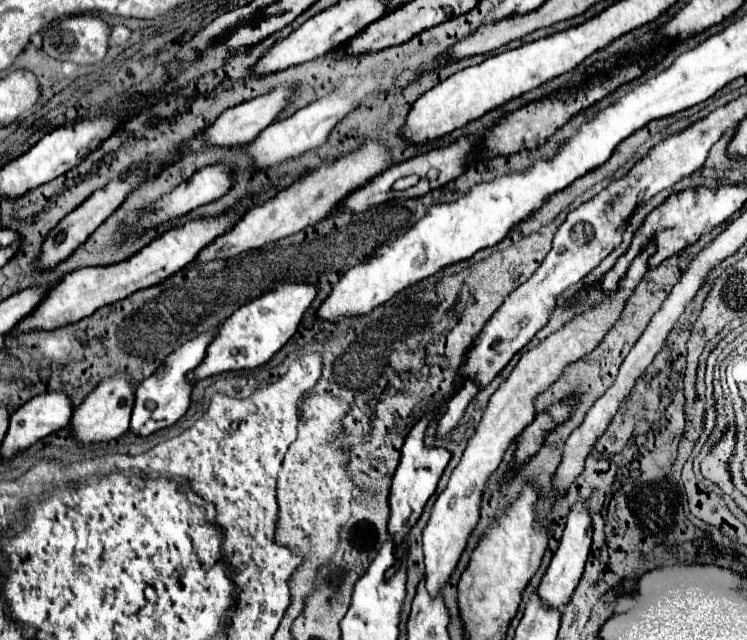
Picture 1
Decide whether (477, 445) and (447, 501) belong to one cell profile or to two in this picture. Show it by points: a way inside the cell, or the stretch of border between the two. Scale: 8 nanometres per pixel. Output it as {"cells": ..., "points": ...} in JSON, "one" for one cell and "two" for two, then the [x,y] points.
{"cells":"one","points":[[463,475]]}

